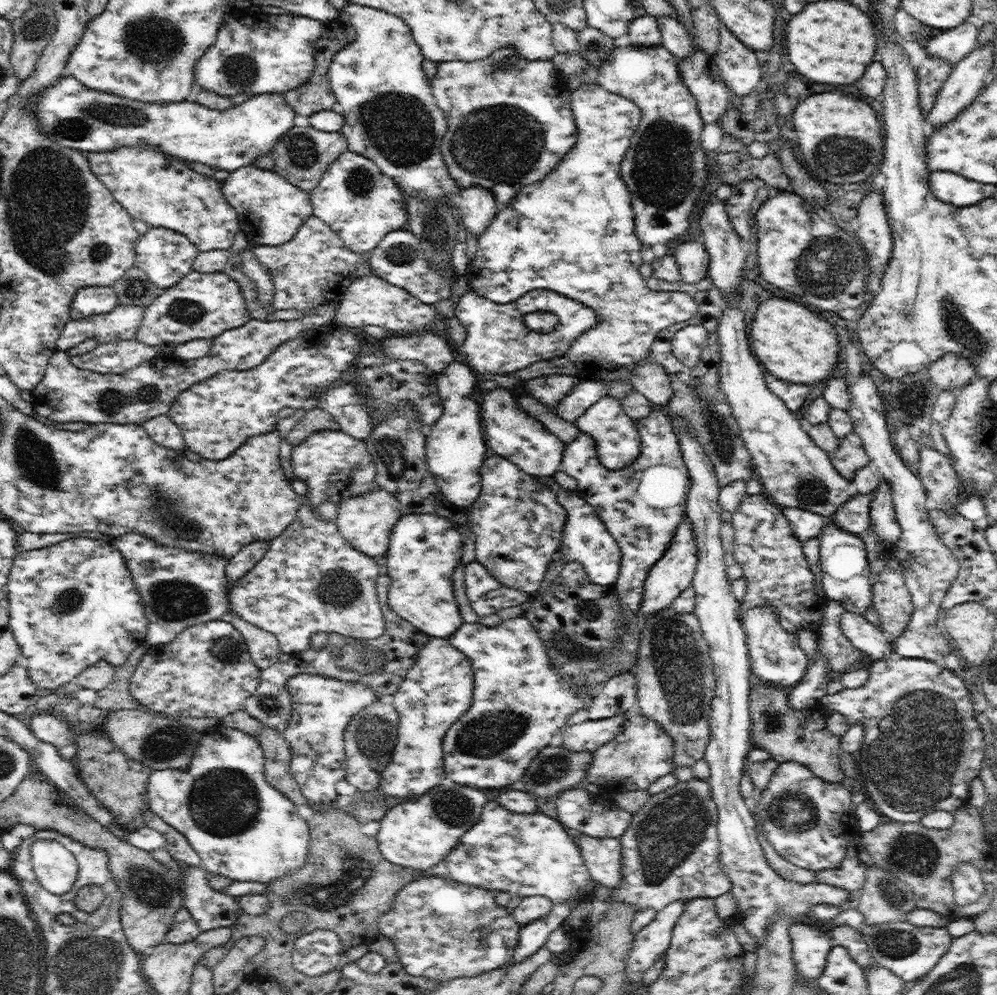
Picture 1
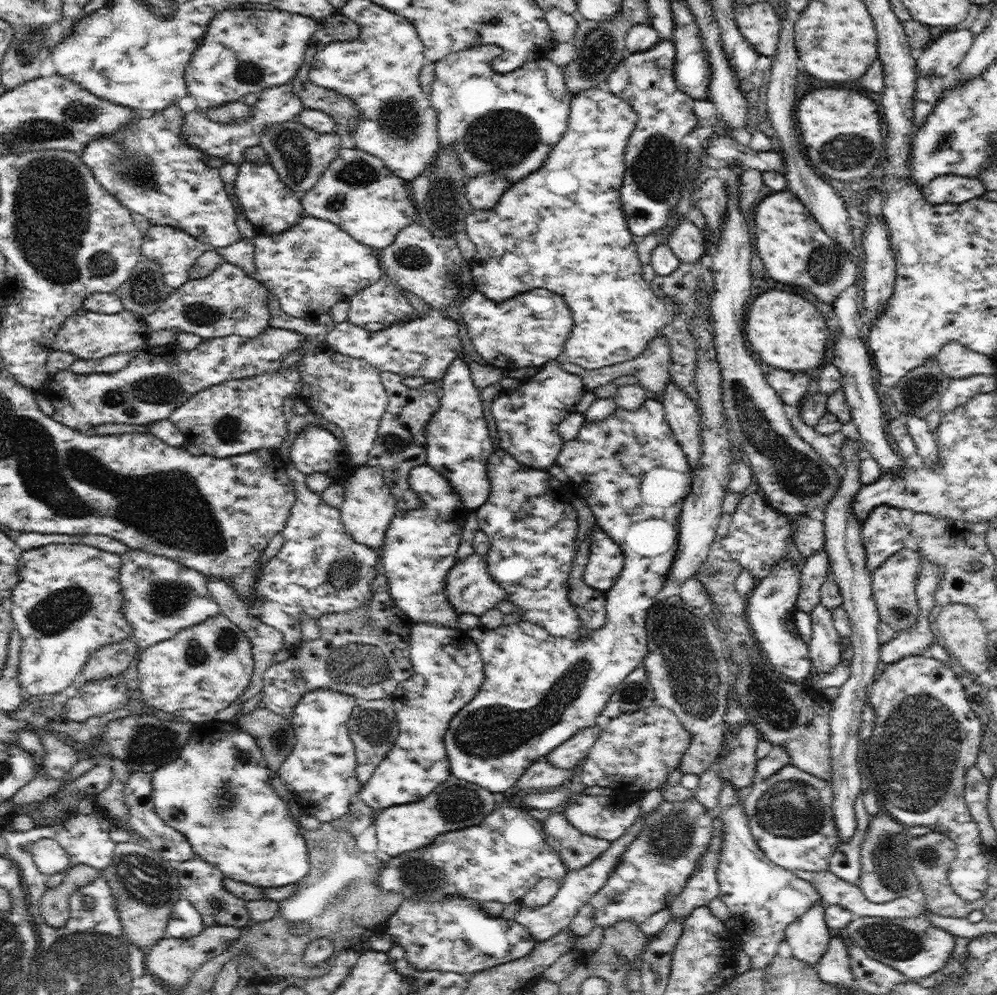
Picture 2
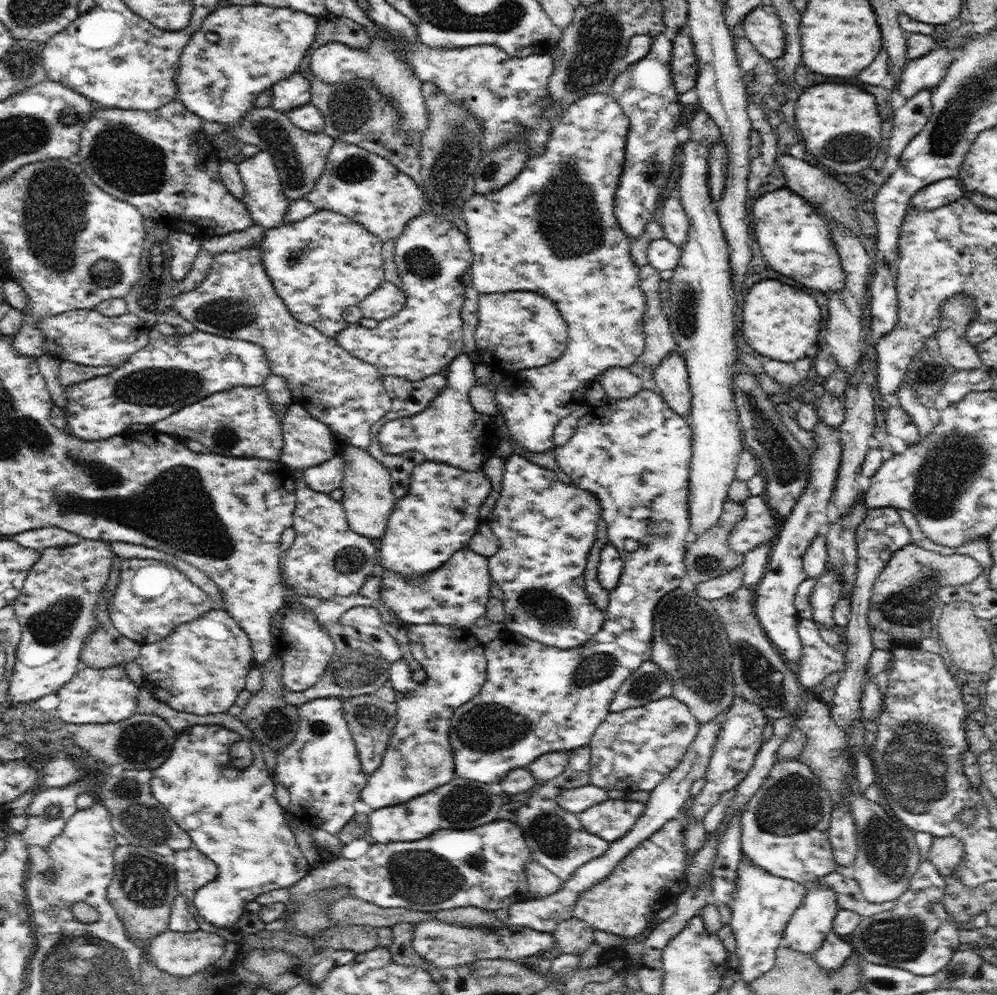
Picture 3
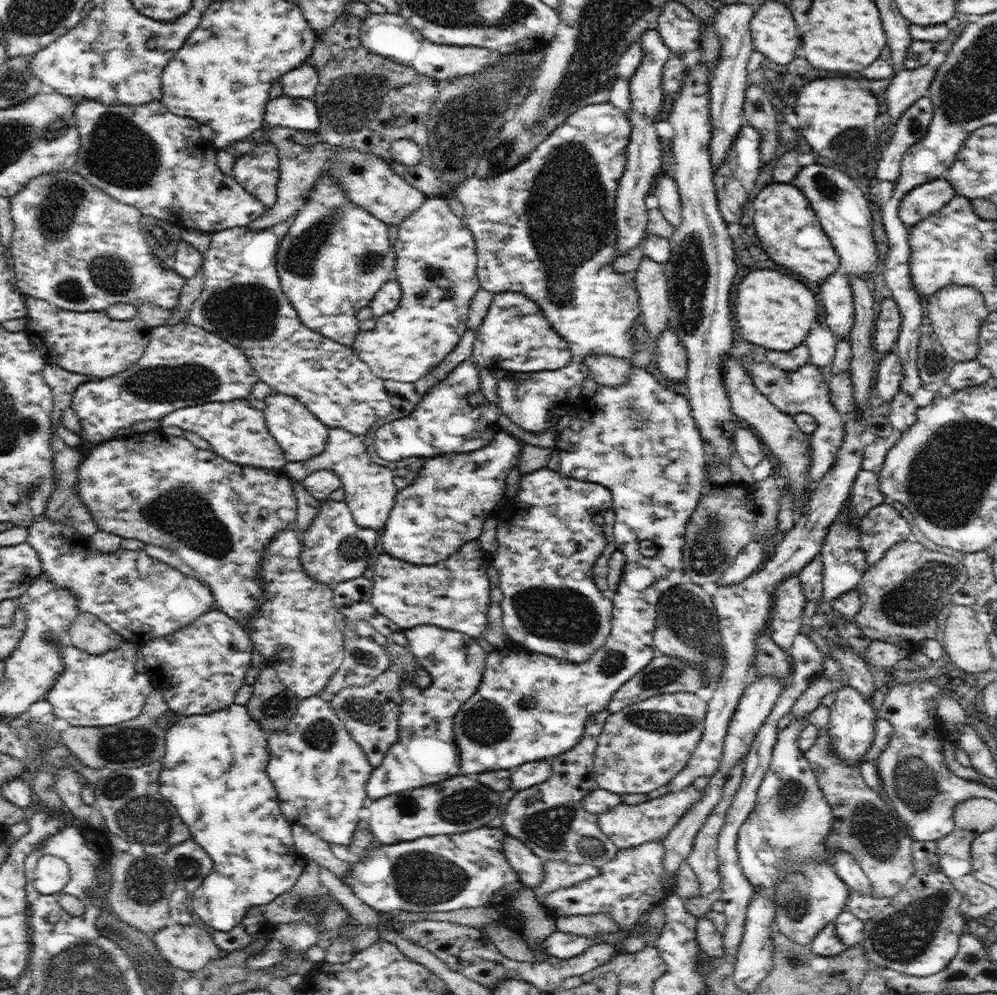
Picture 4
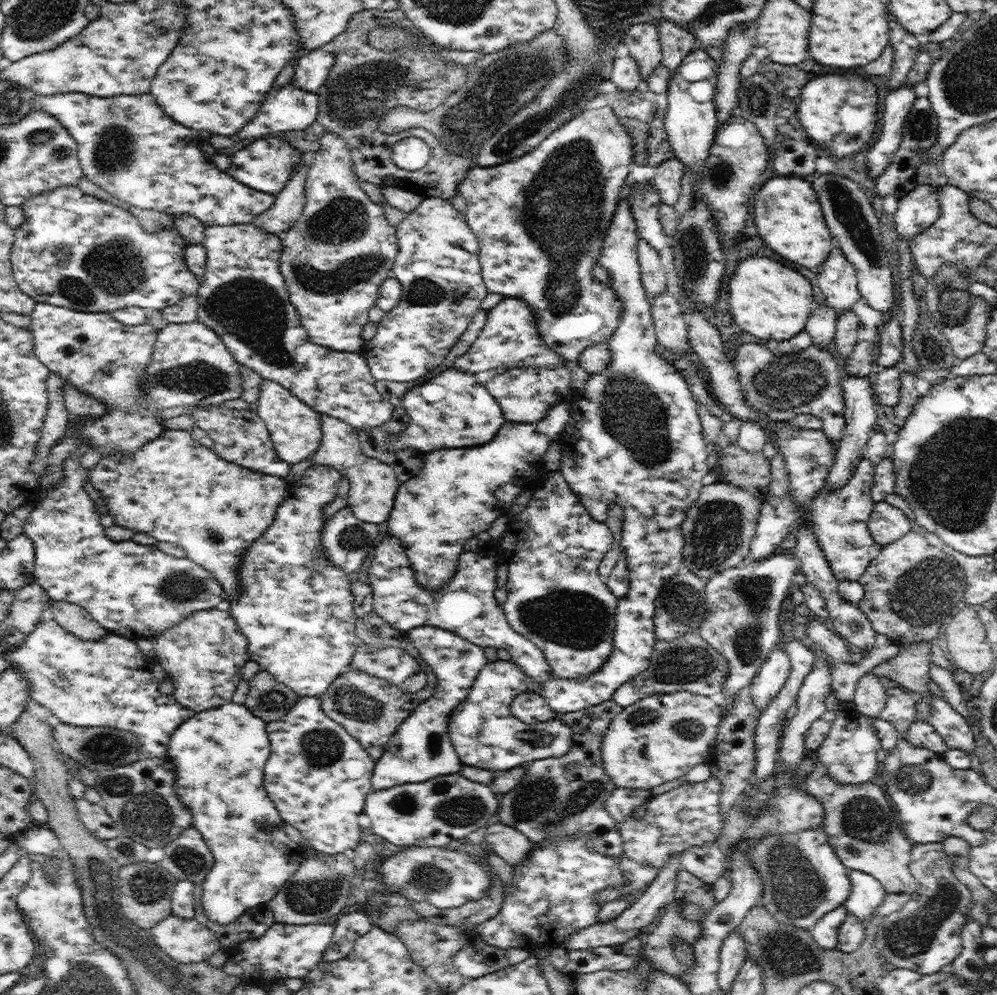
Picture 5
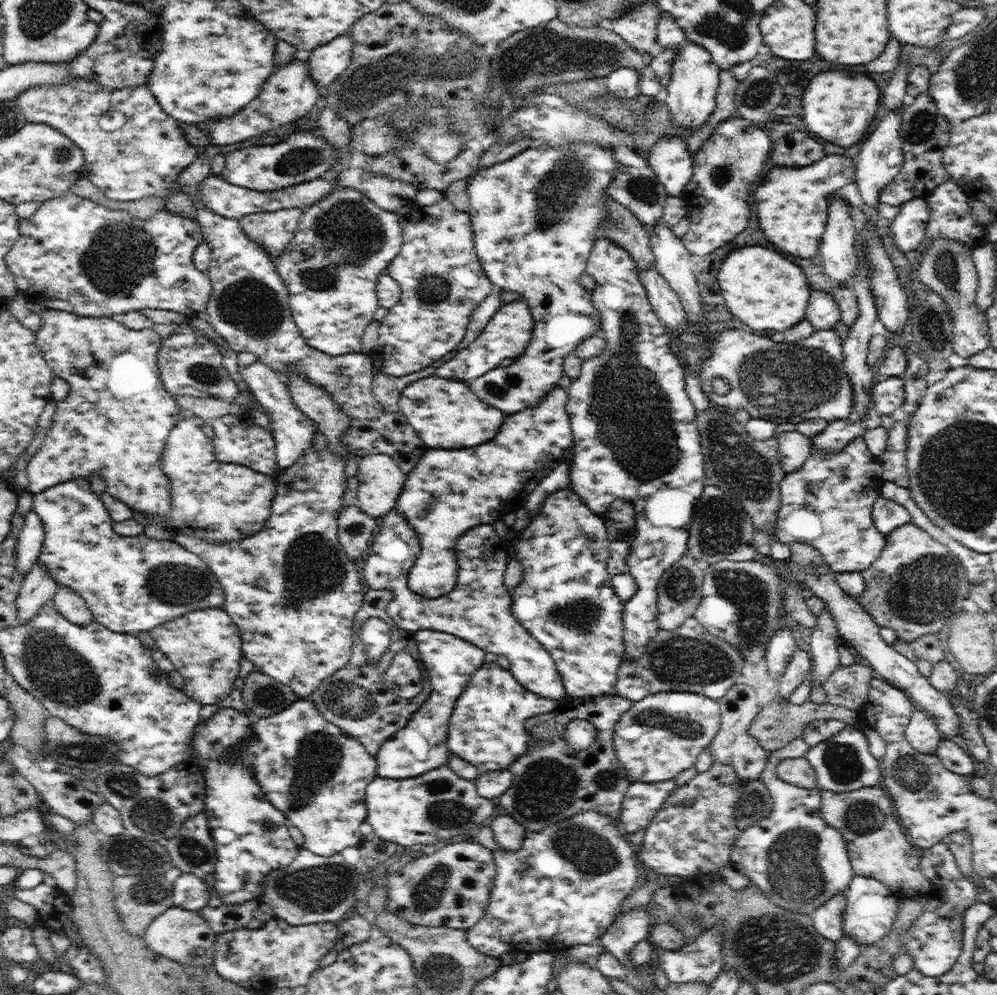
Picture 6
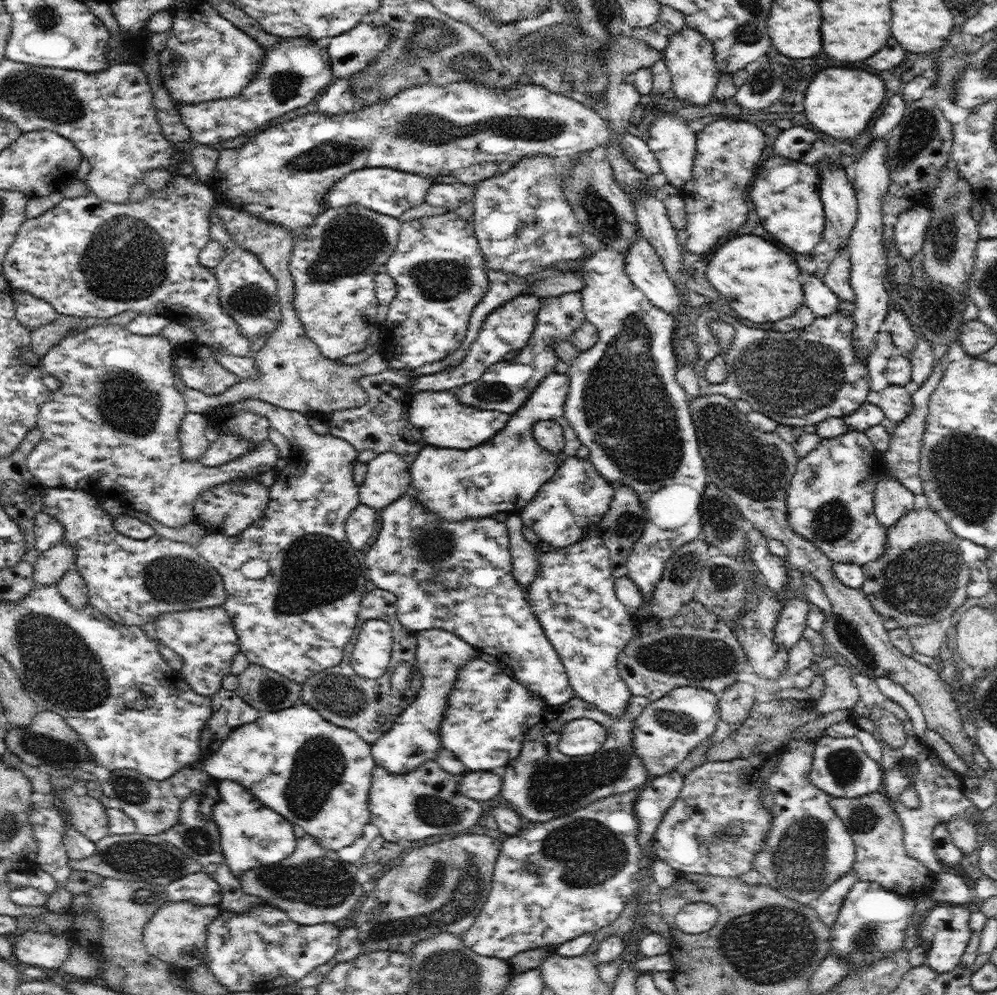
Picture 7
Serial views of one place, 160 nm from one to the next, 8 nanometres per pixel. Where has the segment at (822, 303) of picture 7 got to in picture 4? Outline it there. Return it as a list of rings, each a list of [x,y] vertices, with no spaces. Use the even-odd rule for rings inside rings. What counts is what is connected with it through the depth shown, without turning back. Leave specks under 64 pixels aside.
[[[825,324],[812,328],[805,340],[809,348],[809,362],[818,368],[832,364],[838,342],[834,332]]]

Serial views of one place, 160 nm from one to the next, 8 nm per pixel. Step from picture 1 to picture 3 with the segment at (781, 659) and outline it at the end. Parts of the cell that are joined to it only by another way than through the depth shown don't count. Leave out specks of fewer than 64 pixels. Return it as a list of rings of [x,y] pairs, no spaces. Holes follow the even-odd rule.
[[[819,420],[814,431],[817,436],[817,448],[813,450],[813,454],[810,454],[811,467],[807,487],[796,501],[792,512],[781,520],[781,527],[774,538],[766,572],[762,581],[755,586],[752,601],[757,620],[770,637],[772,644],[795,668],[799,666],[803,647],[797,631],[800,616],[794,604],[799,584],[807,579],[806,571],[803,569],[803,556],[816,538],[821,525],[829,523],[833,518],[830,513],[830,500],[838,479],[842,454],[837,428],[832,428],[823,420]]]

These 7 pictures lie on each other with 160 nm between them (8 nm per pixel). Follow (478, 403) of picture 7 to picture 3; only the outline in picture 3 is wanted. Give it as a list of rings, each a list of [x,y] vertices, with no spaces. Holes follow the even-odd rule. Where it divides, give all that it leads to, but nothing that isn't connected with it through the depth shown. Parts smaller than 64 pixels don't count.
[[[609,93],[589,94],[584,98],[579,98],[573,102],[561,114],[560,119],[555,122],[550,136],[545,144],[545,151],[537,157],[530,157],[520,174],[509,185],[503,186],[500,190],[489,192],[488,194],[474,193],[464,205],[462,215],[467,224],[467,237],[473,252],[472,267],[468,273],[472,286],[481,294],[498,294],[506,292],[537,293],[546,297],[556,304],[563,319],[568,322],[568,345],[564,354],[558,360],[546,366],[531,369],[522,369],[513,374],[508,373],[500,383],[497,384],[495,394],[496,410],[502,413],[505,418],[508,432],[518,443],[523,451],[528,453],[545,453],[556,448],[553,441],[553,432],[561,418],[567,414],[572,414],[573,408],[587,405],[587,390],[590,384],[596,380],[602,371],[610,367],[626,367],[637,362],[637,358],[645,349],[644,321],[646,308],[646,294],[642,292],[640,283],[640,267],[632,261],[630,254],[629,237],[620,228],[615,215],[615,194],[622,174],[622,166],[625,160],[625,146],[629,133],[629,118],[624,114],[622,107]]]

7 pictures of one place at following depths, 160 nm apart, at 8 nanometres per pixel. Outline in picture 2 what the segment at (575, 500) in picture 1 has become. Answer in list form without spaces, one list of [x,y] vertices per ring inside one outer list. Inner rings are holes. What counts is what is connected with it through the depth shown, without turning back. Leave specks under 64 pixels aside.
[[[600,528],[593,530],[584,582],[599,591],[609,591],[622,572],[624,561],[624,553],[618,544]]]

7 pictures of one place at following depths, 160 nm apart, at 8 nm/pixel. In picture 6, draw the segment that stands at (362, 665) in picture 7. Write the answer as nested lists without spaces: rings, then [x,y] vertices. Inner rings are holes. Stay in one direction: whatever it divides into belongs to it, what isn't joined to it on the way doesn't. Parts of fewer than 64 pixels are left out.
[[[372,617],[361,624],[360,638],[367,658],[377,662],[389,649],[391,631],[389,625],[378,617]]]

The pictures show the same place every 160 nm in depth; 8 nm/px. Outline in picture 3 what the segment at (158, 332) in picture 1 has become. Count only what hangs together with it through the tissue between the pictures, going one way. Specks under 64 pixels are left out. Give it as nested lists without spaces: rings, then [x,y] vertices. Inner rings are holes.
[[[261,242],[252,243],[237,251],[226,251],[213,256],[207,278],[187,293],[180,293],[172,299],[171,306],[187,322],[194,324],[196,331],[225,338],[239,339],[258,344],[267,356],[271,374],[282,376],[288,384],[292,403],[298,404],[314,418],[327,424],[331,430],[345,436],[346,442],[367,450],[371,441],[371,426],[391,410],[391,400],[382,382],[383,375],[372,364],[344,350],[335,338],[326,337],[314,326],[296,320],[282,298],[278,297],[274,285],[269,281],[262,266]]]

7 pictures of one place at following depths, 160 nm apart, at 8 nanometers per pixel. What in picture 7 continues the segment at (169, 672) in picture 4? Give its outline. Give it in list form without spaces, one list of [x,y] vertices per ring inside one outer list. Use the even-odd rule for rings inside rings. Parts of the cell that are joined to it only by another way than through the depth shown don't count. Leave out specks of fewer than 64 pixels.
[[[223,606],[162,613],[155,620],[155,625],[162,645],[183,658],[182,678],[195,693],[211,697],[222,688],[223,678],[231,672],[234,655],[240,651],[238,635]]]

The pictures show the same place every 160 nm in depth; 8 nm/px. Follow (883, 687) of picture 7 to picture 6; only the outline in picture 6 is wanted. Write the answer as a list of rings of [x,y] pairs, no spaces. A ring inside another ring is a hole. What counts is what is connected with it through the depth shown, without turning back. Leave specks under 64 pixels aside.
[[[914,709],[906,727],[906,740],[914,750],[922,754],[934,755],[940,744],[940,734],[936,722],[924,710]]]

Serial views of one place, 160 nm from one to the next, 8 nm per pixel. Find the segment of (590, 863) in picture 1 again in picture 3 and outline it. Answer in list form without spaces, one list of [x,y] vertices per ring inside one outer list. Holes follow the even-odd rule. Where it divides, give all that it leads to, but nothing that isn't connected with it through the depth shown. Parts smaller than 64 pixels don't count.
[[[590,746],[570,751],[570,762],[566,770],[557,778],[534,786],[533,793],[526,799],[526,804],[518,808],[514,818],[522,827],[526,844],[532,858],[542,863],[550,872],[564,882],[572,877],[573,872],[586,862],[590,862],[607,853],[610,843],[591,832],[580,824],[575,813],[566,812],[558,804],[562,791],[581,788],[590,784]]]

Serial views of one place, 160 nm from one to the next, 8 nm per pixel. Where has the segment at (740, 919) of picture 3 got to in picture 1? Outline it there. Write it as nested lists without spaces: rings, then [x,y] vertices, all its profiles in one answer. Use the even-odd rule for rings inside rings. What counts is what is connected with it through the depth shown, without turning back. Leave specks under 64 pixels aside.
[[[674,417],[671,418],[671,423],[691,478],[686,512],[682,521],[691,524],[698,553],[696,574],[691,582],[695,590],[693,613],[701,624],[702,636],[709,648],[716,681],[709,720],[711,737],[703,758],[709,765],[710,791],[717,807],[719,861],[722,872],[726,873],[732,883],[731,893],[736,899],[738,914],[742,917],[739,923],[743,924],[748,934],[760,945],[766,938],[767,926],[773,916],[783,912],[796,921],[809,918],[813,906],[817,904],[845,908],[851,900],[851,892],[818,882],[798,884],[782,880],[769,865],[764,849],[759,843],[751,804],[740,792],[740,782],[752,748],[749,694],[754,674],[751,671],[745,628],[737,615],[740,602],[731,591],[731,582],[725,569],[724,549],[719,533],[722,524],[720,514],[723,511],[719,501],[721,486],[714,472],[714,465],[709,461],[695,434],[687,429],[687,422],[682,417]]]

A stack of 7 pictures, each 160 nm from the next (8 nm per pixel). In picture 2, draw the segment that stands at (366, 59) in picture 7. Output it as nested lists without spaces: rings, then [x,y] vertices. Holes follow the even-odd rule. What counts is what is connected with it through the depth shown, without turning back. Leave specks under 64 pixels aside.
[[[286,83],[264,89],[256,104],[251,107],[250,114],[240,122],[222,124],[210,120],[201,111],[185,113],[181,135],[189,145],[199,148],[205,155],[220,157],[225,163],[239,165],[245,160],[246,148],[260,144],[261,134],[268,125],[296,120],[304,109],[305,106],[299,94],[293,91],[291,83]]]

